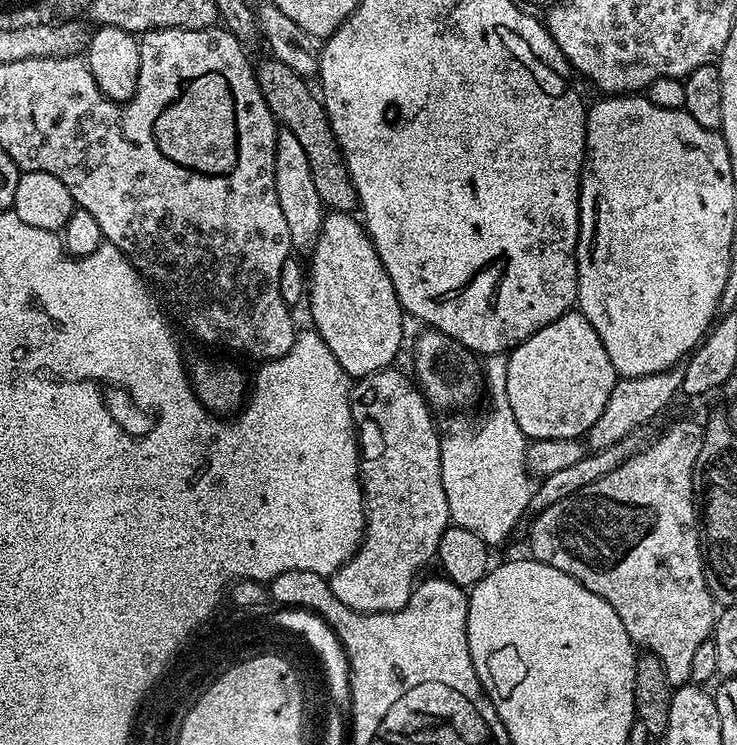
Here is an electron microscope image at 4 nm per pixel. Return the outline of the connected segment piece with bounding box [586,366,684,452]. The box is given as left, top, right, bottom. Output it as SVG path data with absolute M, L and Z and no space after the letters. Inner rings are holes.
M677 366L642 378L617 379L614 390L610 390L610 398L606 398L606 410L598 414L598 422L594 422L586 434L587 447L593 452L606 450L606 446L614 446L614 442L622 442L622 438L633 435L637 431L635 428L650 423L676 395L681 395L683 377L683 367Z

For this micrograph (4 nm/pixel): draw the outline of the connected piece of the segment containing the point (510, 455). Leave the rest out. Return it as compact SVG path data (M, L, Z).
M505 353L485 359L482 374L491 410L480 418L460 418L450 423L439 446L449 519L453 525L483 536L489 546L502 543L511 534L524 510L531 507L539 486L526 463L530 442L518 426L506 393L507 365Z

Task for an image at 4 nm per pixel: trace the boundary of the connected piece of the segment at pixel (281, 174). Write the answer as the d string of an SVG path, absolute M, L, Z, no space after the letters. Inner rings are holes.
M287 130L276 133L274 182L278 190L278 206L282 206L282 214L286 214L286 226L290 229L292 252L304 258L311 257L318 242L318 234L324 225L326 209L318 198L318 189L314 187L314 178L310 175L310 162L306 159L306 153L298 143L298 138L294 138L294 134Z

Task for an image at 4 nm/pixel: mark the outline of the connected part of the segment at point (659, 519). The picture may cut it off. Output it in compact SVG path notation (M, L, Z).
M676 420L649 448L641 447L635 456L632 456L622 466L610 470L598 482L590 482L590 486L582 486L570 498L562 498L554 502L546 510L535 513L531 518L532 529L528 532L528 544L532 547L531 559L540 560L546 566L554 566L554 570L562 570L570 578L574 578L586 590L598 594L622 618L622 626L626 626L626 634L630 634L633 644L639 646L645 653L654 655L662 664L662 670L666 672L666 678L674 686L683 686L691 681L690 662L694 662L694 654L698 646L702 646L704 640L713 635L718 605L713 600L710 590L706 586L704 577L704 554L702 551L702 516L698 511L698 489L694 483L696 472L696 459L702 450L702 438L704 437L703 427L692 420Z

